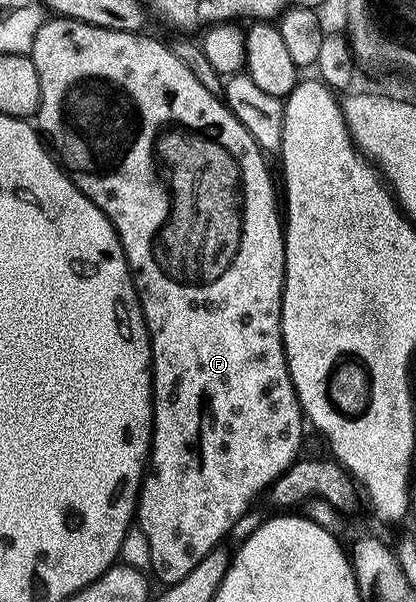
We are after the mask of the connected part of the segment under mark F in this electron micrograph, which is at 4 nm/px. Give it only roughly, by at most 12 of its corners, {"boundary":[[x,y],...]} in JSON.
{"boundary":[[44,20],[37,129],[151,340],[176,585],[300,456],[268,158],[142,32]]}

